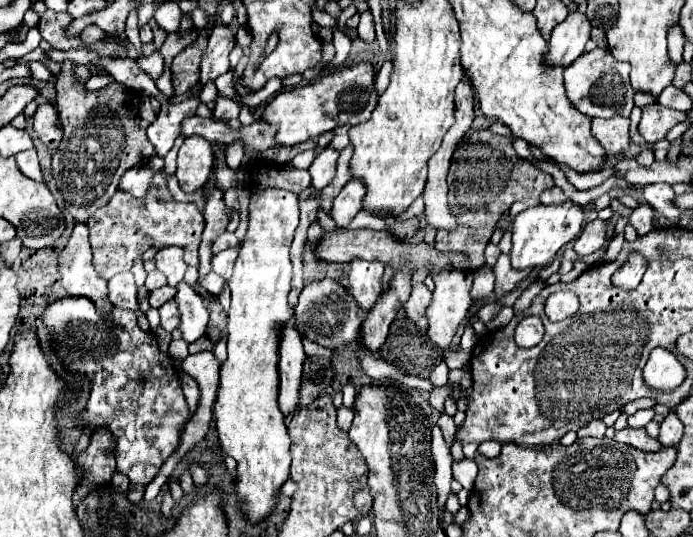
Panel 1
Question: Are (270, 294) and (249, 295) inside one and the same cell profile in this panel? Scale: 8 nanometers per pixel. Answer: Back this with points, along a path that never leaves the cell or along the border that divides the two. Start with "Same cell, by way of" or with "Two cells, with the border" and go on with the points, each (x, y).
Same cell, by way of (261, 302)

